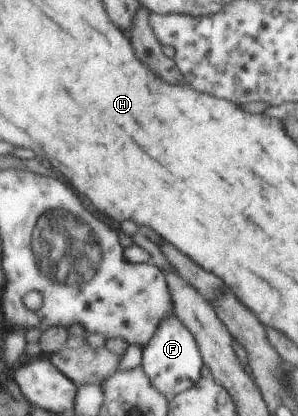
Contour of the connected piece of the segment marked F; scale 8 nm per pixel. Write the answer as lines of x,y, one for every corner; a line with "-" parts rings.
170,315
169,318
163,320
153,335
150,338
148,345
141,348
141,366
150,378
150,383
153,384
166,399
171,399
174,395
181,394
200,377
200,355
194,343
194,335
192,332
177,318
175,315

